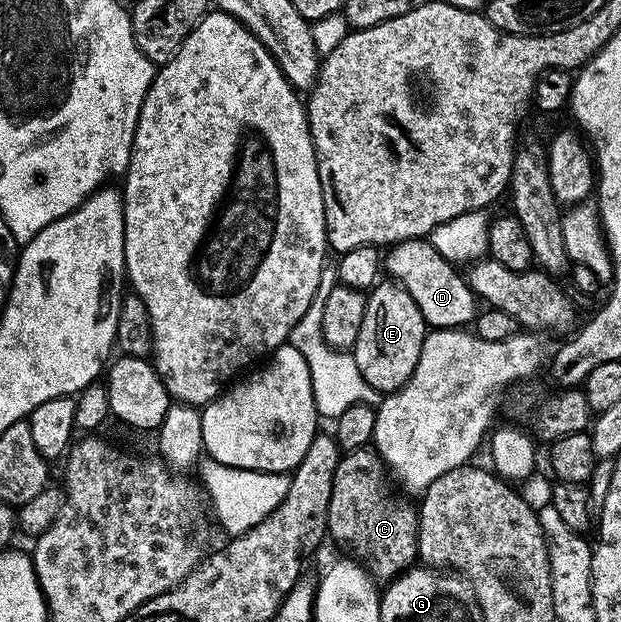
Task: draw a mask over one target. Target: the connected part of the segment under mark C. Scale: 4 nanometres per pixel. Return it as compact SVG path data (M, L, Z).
M357 449L341 454L338 469L334 469L334 493L330 493L328 514L327 534L349 547L351 554L380 581L395 580L418 559L417 508L410 500L396 496L388 477L386 464L375 450Z

